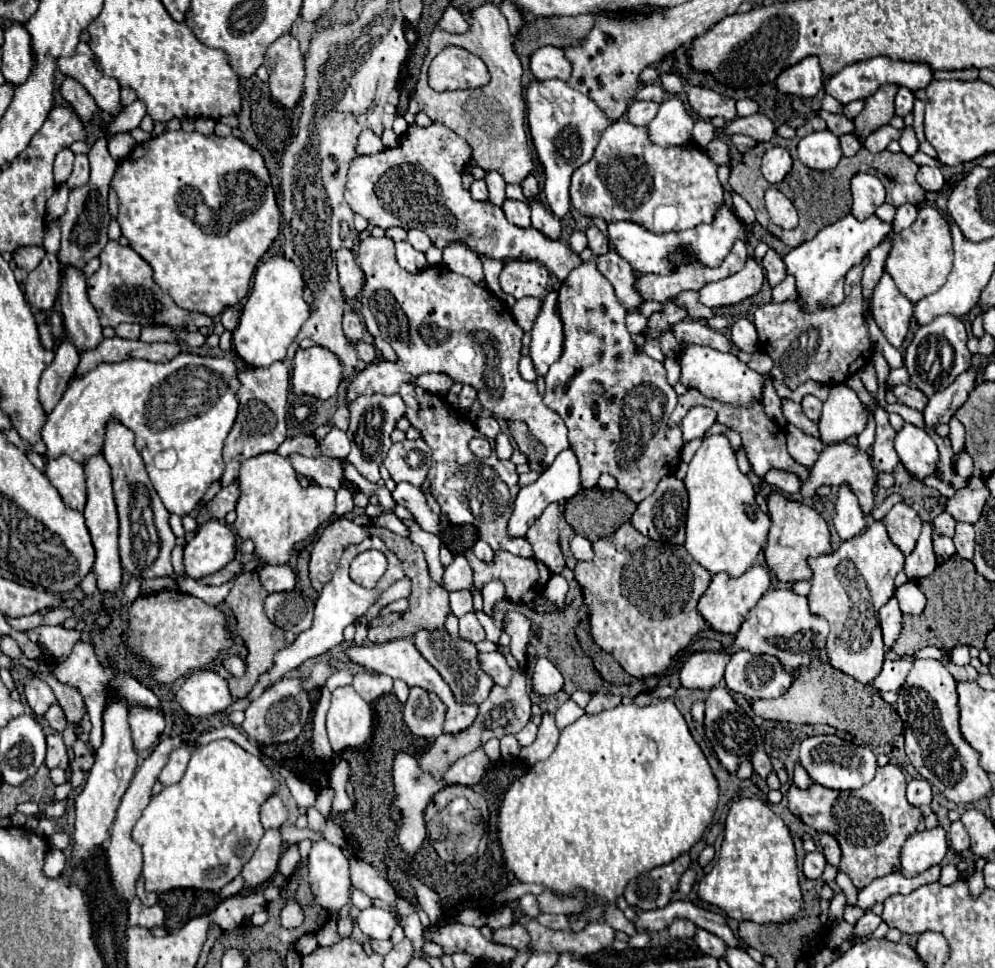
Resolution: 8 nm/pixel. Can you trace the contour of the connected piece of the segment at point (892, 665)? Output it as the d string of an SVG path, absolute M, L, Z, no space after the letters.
M912 658L884 660L882 672L874 678L874 688L886 690L886 692L898 692L906 680L910 668L912 668Z

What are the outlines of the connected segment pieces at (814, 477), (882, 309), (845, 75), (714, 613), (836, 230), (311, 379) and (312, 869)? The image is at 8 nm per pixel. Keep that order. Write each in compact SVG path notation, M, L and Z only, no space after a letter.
M832 444L832 448L824 448L824 452L818 458L818 464L812 466L808 480L802 482L800 494L804 498L812 498L820 486L840 486L844 482L848 482L850 488L854 490L854 494L858 496L860 510L864 514L872 514L874 512L874 492L872 492L872 488L874 488L876 480L874 480L874 470L872 470L872 464L870 464L870 456L866 452L860 452L856 446L850 446L850 444Z
M886 270L874 288L870 306L874 320L882 334L886 336L886 340L894 348L900 348L908 334L914 304L908 298L904 298L904 294L900 294L896 282L890 278Z
M870 58L864 62L856 62L852 66L846 66L842 72L838 72L836 76L828 78L826 82L826 92L830 96L834 96L838 102L848 104L852 100L860 100L860 98L868 98L872 96L882 84L896 84L896 86L904 86L912 92L916 90L926 90L926 86L932 82L932 68L924 62L896 62L890 58Z
M752 566L748 572L744 572L740 578L730 578L728 574L716 574L708 586L708 590L698 600L698 614L704 618L704 622L722 634L736 634L740 630L744 618L748 618L750 610L756 606L760 596L770 586L770 572L764 566Z
M848 214L846 218L822 228L812 240L804 242L798 248L792 248L784 256L784 264L786 264L788 276L794 276L796 280L796 294L798 294L798 300L802 302L802 310L816 312L822 308L838 306L844 300L846 272L852 266L860 264L864 256L884 240L890 228L892 228L890 224L878 220L876 216L870 216L864 222L858 222L852 214Z
M314 346L296 352L292 370L292 392L296 396L308 394L318 400L328 400L336 394L340 380L342 366L330 350Z
M328 840L312 842L308 854L308 882L324 910L340 910L350 900L350 872L342 850Z

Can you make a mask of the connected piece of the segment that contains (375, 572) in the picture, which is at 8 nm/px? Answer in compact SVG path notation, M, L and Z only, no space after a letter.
M366 550L352 560L350 578L364 588L374 588L376 582L384 576L386 568L388 568L388 562L382 552Z

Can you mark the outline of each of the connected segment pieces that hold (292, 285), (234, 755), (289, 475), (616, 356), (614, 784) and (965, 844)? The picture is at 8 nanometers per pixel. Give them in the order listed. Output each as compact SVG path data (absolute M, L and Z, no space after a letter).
M272 256L270 260L258 264L254 286L242 308L238 328L232 332L234 350L244 360L244 364L252 368L268 368L272 362L282 362L286 358L288 346L294 342L302 322L310 314L308 304L302 300L302 292L302 272L292 260L284 256Z
M214 740L196 748L184 778L152 796L140 820L132 828L132 840L142 846L144 854L142 878L146 882L146 890L166 892L176 888L200 888L218 892L222 886L226 886L252 858L252 852L264 834L260 824L260 804L276 792L276 786L278 780L268 766L232 740Z
M264 452L242 462L240 498L236 504L234 530L242 540L254 542L254 554L262 566L290 566L298 556L296 546L316 534L318 526L334 516L336 492L318 484L302 486L292 464L278 452Z
M588 260L588 262L582 262L578 268L574 268L570 272L570 276L562 282L560 286L560 292L558 292L558 310L560 310L560 320L564 322L564 350L558 358L558 362L554 362L546 374L546 392L544 392L544 404L554 410L562 420L564 424L568 426L568 442L570 442L570 448L574 450L576 458L578 458L578 464L580 464L580 480L582 480L582 488L596 488L598 486L598 478L600 474L610 474L616 478L618 482L618 490L622 490L624 494L628 494L634 502L642 502L646 496L650 496L654 492L654 488L658 486L660 478L672 474L682 458L682 448L684 448L684 442L682 442L682 432L680 428L668 428L668 418L672 414L672 410L676 408L676 392L674 388L668 384L666 380L666 370L664 370L664 364L658 362L658 360L652 360L650 356L646 356L644 352L636 350L636 344L630 336L630 332L626 330L624 326L624 318L626 318L626 310L622 308L622 304L618 302L614 290L612 290L612 284L602 276L602 272L596 268L596 262L594 260Z
M658 700L656 704L650 704L650 706L644 706L644 708L640 708L636 704L628 704L628 706L620 704L616 708L604 710L604 712L594 714L594 716L582 716L574 724L566 726L560 732L560 740L558 740L558 746L556 746L554 754L548 760L536 762L530 768L528 774L518 778L508 788L508 792L506 792L504 800L502 800L502 808L500 808L500 824L498 824L498 828L500 828L500 846L504 850L506 866L514 872L514 876L520 882L544 884L548 890L552 890L556 894L564 894L564 896L576 894L578 886L582 886L582 888L586 888L586 890L590 890L594 894L594 898L588 902L590 912L570 916L572 930L580 932L580 930L584 930L586 924L602 918L602 914L604 914L602 900L616 902L616 898L622 896L622 892L624 892L630 878L636 878L642 872L650 872L652 868L668 864L674 858L678 858L680 854L686 854L704 836L706 828L710 826L712 816L716 812L718 796L720 796L720 790L718 790L718 782L716 782L716 778L712 774L712 768L708 766L706 756L702 754L700 746L692 738L684 716L680 714L680 710L674 706L672 700Z
M960 820L952 822L952 826L948 830L948 838L950 838L952 848L958 854L964 854L964 852L970 850L970 836L968 836L968 832L966 832L966 828L964 828L964 824Z

